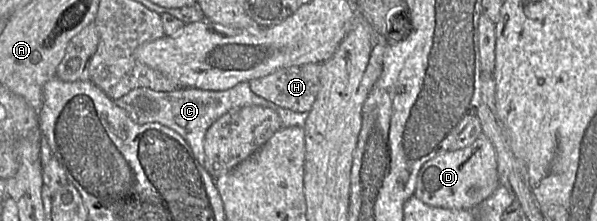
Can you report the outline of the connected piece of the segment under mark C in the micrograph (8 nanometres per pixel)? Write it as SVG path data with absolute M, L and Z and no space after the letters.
M241 82L222 91L202 90L196 88L178 88L173 91L155 91L147 87L137 87L113 100L124 109L129 117L138 124L160 123L178 133L190 146L193 154L203 166L205 162L204 138L207 129L222 115L246 106L261 106L274 110L280 117L282 128L304 126L309 112L296 112L281 107L259 97L250 89L249 82Z

